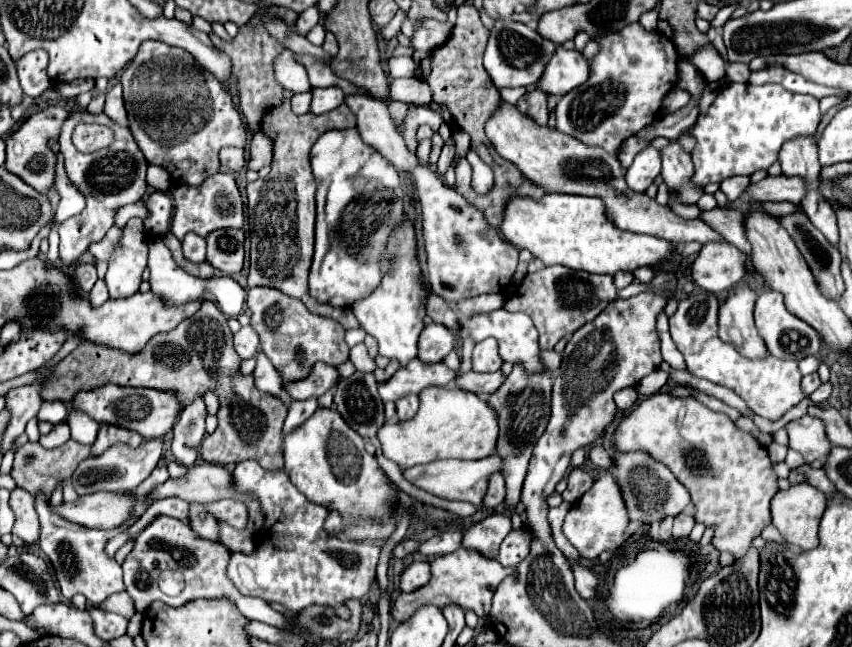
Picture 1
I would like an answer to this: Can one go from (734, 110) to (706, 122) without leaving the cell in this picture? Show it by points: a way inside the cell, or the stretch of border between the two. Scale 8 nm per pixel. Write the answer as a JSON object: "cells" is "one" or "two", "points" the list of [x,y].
{"cells":"one","points":[[720,114],[711,122]]}

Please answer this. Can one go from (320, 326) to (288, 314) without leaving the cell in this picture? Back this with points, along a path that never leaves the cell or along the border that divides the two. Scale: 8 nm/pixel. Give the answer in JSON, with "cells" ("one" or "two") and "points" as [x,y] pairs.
{"cells":"one","points":[[304,317]]}

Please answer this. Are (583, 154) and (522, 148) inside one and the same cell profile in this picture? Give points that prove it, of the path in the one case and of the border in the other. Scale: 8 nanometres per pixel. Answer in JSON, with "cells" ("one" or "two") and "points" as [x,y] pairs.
{"cells":"one","points":[[552,158]]}

